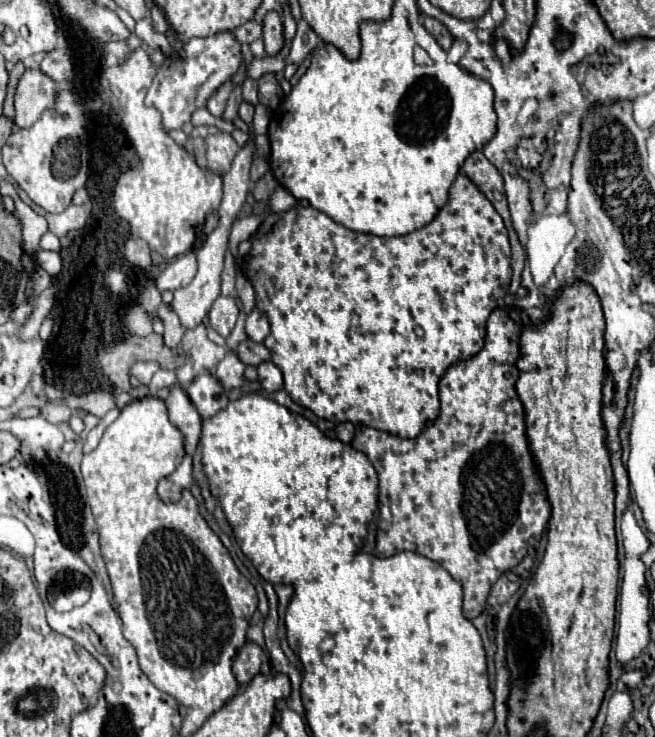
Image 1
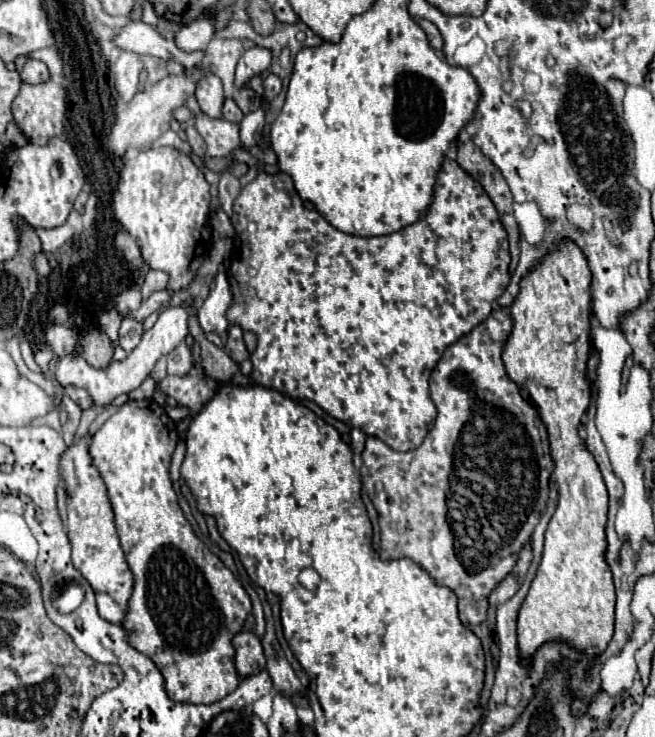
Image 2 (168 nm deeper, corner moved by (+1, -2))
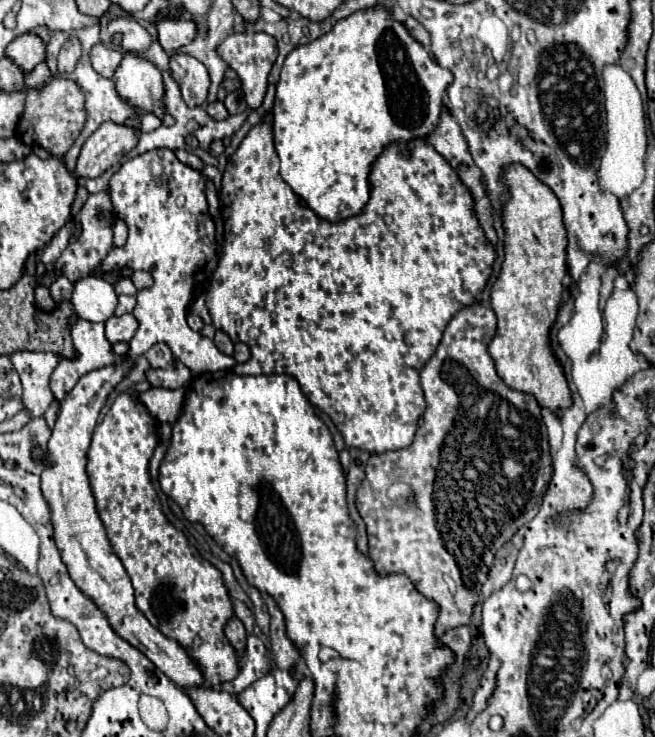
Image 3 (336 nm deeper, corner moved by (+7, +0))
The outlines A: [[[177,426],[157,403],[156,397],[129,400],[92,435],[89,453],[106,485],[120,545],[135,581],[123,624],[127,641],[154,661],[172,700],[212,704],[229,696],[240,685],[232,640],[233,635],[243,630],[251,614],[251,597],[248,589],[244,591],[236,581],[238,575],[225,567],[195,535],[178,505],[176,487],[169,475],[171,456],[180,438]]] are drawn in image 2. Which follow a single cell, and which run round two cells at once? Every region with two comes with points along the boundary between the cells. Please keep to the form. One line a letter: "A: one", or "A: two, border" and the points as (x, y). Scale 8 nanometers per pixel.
A: one

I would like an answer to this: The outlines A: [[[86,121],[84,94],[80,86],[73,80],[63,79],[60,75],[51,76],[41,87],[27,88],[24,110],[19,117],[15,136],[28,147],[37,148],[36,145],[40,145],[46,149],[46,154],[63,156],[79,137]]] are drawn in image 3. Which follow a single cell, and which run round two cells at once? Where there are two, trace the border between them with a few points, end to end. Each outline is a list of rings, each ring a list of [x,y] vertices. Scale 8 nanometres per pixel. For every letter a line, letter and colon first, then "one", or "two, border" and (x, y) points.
A: one

